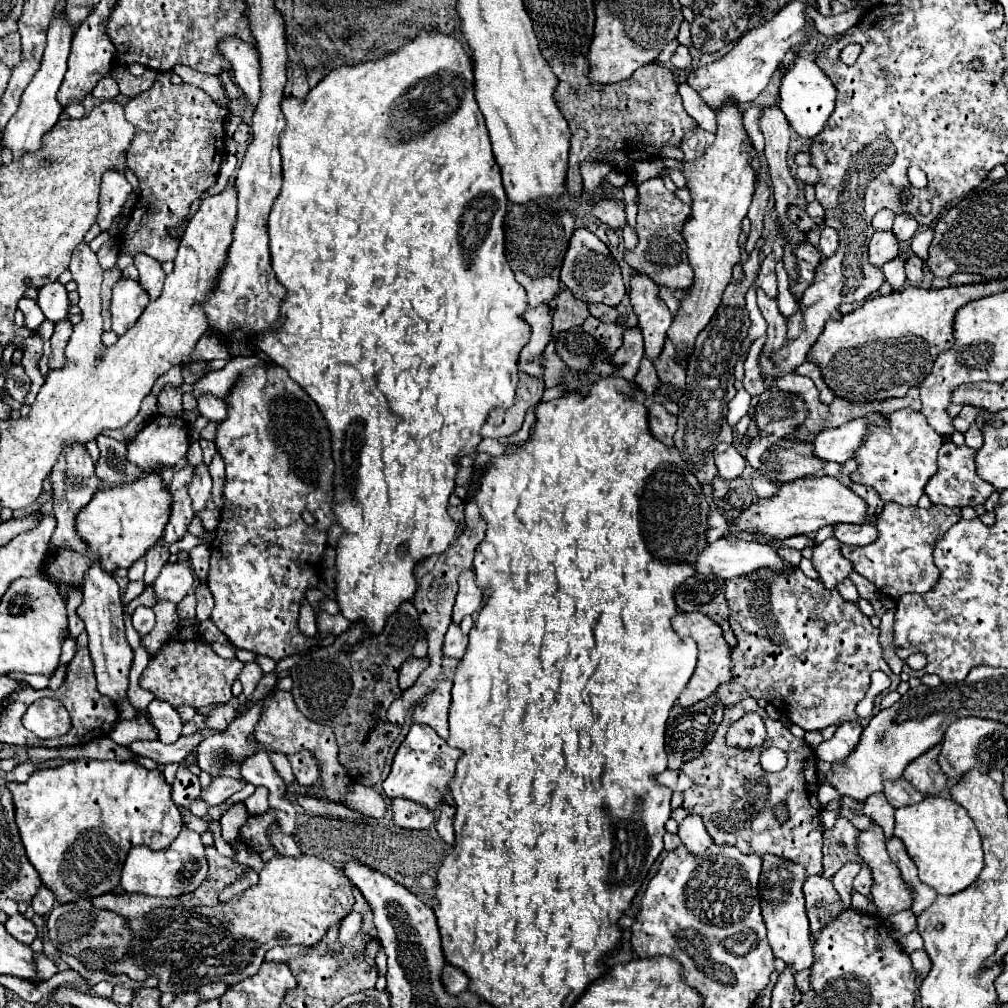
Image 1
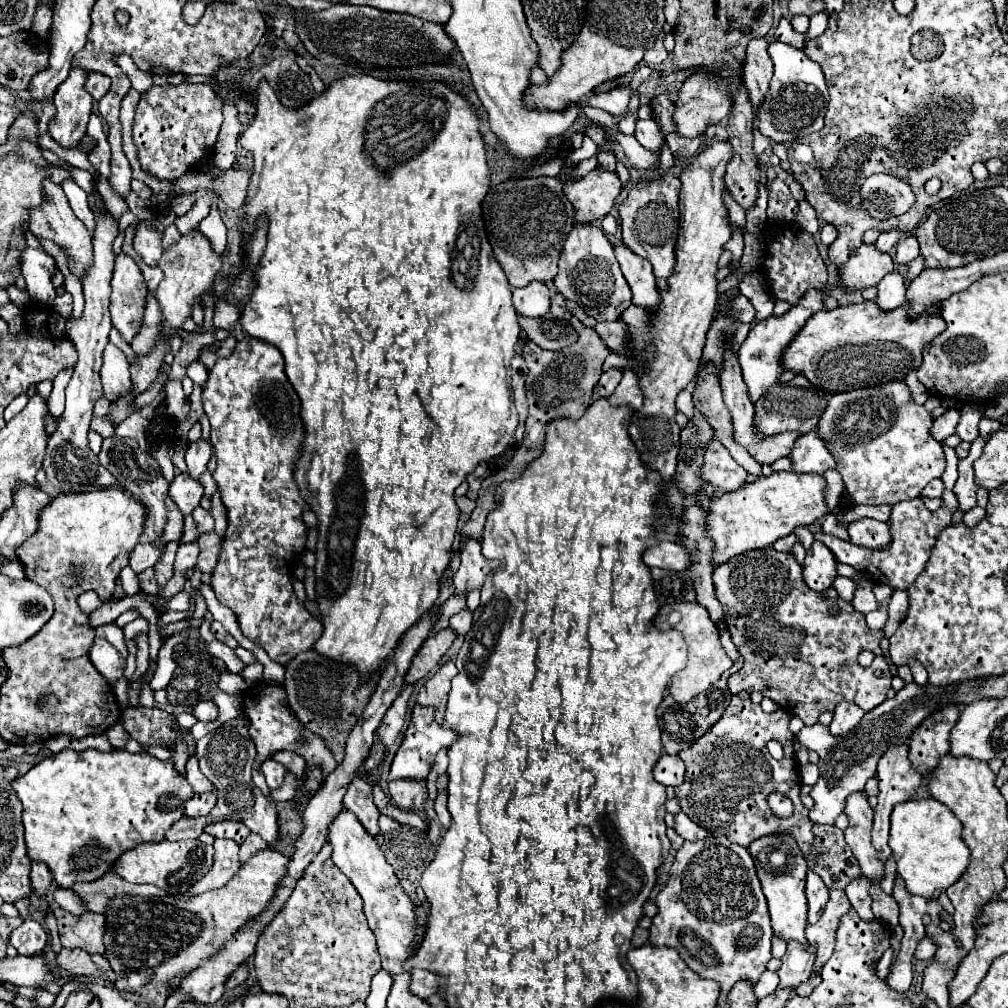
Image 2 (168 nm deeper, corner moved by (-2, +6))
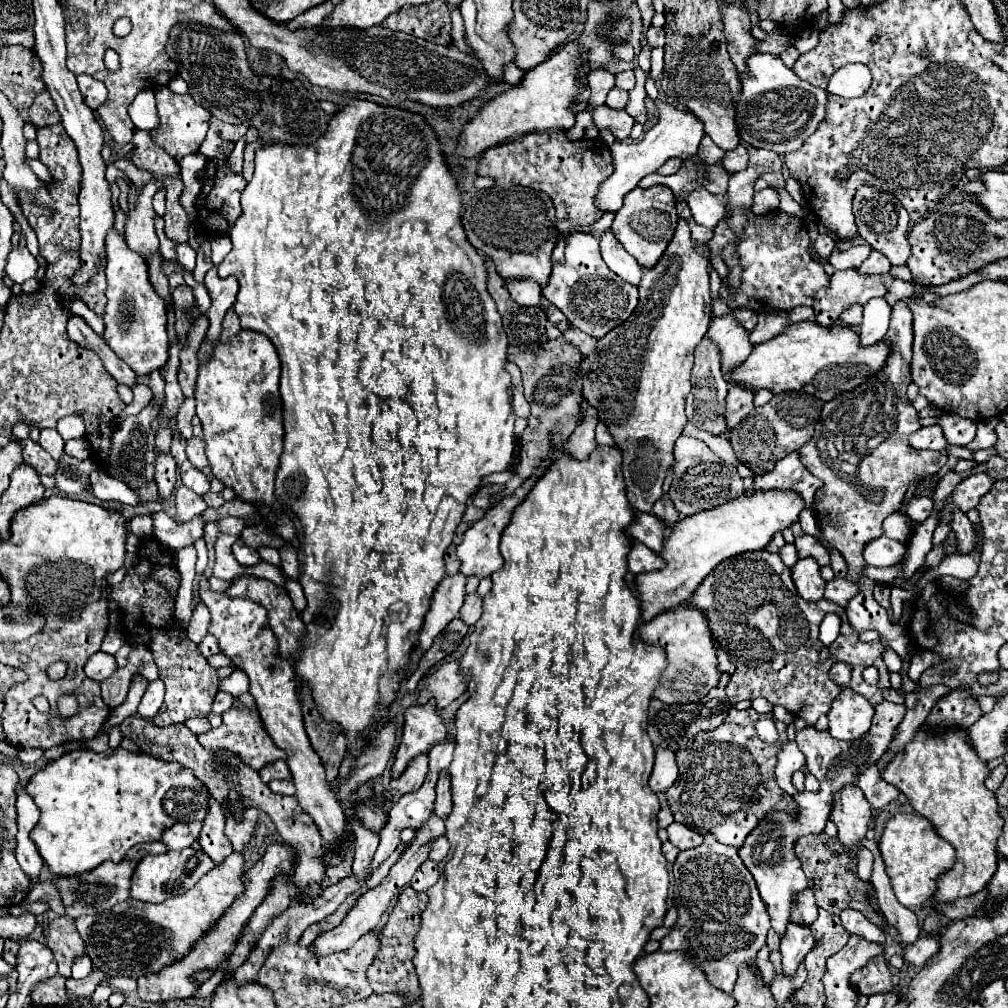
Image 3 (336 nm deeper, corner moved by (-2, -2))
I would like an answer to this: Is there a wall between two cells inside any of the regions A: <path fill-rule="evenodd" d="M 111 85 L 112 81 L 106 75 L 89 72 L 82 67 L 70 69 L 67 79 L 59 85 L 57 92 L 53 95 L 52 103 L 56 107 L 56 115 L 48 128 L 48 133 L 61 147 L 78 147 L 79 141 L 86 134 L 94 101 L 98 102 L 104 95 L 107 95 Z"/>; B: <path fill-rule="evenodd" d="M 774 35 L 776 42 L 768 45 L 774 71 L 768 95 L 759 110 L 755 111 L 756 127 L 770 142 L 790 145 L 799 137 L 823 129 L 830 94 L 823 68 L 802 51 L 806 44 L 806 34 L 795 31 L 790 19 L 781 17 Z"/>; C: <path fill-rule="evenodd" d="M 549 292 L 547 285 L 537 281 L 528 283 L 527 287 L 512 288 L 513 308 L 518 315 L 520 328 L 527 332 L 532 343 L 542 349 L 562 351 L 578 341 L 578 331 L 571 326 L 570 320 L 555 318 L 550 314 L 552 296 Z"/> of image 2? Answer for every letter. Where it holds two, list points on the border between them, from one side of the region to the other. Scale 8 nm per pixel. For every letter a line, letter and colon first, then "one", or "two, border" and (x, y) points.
A: two, border (89, 72), (84, 84), (86, 90), (95, 100)
B: two, border (776, 41), (781, 40), (801, 49)
C: two, border (549, 314), (547, 313), (536, 318), (518, 316)

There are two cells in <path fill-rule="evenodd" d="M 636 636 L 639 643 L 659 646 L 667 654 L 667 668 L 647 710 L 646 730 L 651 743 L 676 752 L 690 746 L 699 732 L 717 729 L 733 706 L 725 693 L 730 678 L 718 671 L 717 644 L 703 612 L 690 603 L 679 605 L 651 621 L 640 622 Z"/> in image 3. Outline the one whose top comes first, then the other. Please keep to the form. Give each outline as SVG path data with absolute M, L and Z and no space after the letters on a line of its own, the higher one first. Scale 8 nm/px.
M683 604L659 613L651 621L640 622L636 629L639 643L659 646L667 654L667 668L661 674L652 698L665 704L698 703L719 683L717 644L711 634L706 617L692 604Z
M722 674L719 683L709 691L706 697L702 697L698 703L665 704L663 701L659 701L659 699L651 698L649 710L647 710L646 724L646 730L651 743L654 746L664 747L665 749L676 752L679 749L690 746L690 743L695 739L695 735L699 732L717 729L725 721L728 711L733 706L725 693L725 687L729 683L729 680L728 675Z

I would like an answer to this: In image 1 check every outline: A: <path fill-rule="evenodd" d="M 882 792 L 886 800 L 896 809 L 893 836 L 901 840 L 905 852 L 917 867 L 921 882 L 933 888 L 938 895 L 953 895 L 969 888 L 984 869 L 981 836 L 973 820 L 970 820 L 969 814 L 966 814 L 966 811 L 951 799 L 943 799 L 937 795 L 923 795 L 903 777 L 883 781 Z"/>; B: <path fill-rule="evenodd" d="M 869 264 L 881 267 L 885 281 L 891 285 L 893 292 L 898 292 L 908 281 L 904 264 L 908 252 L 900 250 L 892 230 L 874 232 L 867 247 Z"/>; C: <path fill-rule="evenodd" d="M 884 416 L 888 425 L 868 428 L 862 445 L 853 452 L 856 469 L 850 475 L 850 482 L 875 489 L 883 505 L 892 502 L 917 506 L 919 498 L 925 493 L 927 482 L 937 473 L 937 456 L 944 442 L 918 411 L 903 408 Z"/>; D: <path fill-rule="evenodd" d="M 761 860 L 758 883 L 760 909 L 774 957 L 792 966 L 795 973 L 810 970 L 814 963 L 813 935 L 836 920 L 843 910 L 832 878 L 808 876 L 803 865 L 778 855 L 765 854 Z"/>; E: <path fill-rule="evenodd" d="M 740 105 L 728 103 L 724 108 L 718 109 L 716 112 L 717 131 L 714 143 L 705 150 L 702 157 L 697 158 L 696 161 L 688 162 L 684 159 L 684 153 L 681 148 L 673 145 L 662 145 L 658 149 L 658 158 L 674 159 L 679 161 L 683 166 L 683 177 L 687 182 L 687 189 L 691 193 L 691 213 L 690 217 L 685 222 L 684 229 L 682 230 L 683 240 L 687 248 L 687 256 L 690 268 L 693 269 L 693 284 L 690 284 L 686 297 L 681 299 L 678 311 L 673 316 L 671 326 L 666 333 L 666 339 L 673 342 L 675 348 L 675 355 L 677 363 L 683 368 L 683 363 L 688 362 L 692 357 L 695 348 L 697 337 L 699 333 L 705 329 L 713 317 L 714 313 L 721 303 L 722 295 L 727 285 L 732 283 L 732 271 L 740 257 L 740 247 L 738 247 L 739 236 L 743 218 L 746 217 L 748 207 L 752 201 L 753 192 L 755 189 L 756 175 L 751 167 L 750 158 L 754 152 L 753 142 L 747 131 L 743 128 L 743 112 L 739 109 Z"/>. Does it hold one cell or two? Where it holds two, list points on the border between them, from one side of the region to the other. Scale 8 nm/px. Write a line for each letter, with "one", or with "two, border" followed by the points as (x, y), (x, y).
A: two, border (925, 795), (919, 802), (900, 806), (896, 810)
B: two, border (900, 250), (895, 258), (892, 258), (881, 267)
C: one
D: two, border (807, 875), (802, 885), (802, 891), (805, 901), (805, 912), (812, 935)
E: one

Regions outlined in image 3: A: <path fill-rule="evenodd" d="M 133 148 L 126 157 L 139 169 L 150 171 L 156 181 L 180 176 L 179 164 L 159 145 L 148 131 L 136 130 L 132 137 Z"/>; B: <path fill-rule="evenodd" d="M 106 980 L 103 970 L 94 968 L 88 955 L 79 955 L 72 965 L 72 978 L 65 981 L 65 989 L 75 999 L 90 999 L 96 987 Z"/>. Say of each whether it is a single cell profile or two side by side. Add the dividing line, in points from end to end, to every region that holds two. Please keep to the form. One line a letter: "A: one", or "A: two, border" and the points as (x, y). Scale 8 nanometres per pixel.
A: one
B: two, border (94, 969), (83, 978), (72, 978)

